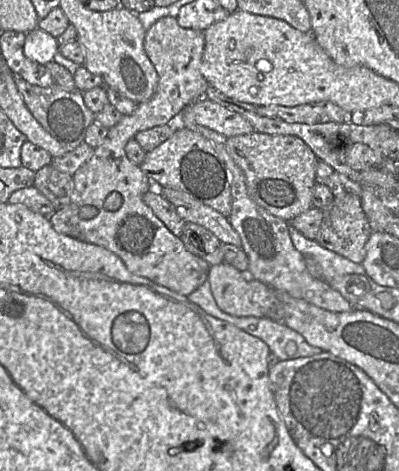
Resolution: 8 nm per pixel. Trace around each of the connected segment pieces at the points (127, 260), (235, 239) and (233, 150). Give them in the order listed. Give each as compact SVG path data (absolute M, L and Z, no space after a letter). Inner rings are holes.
M163 17L146 30L144 50L158 74L158 84L154 95L146 102L139 103L130 115L123 115L121 120L109 129L104 142L94 149L93 155L73 175L74 188L70 204L57 209L48 217L53 228L58 232L75 239L102 246L116 254L131 273L145 277L152 282L165 287L179 295L188 296L202 285L208 277L210 265L203 259L186 250L180 237L175 236L164 223L156 217L151 208L146 205L143 196L155 189L155 185L141 170L140 166L132 163L125 152L127 142L135 138L138 132L167 124L180 117L182 111L194 101L205 96L209 87L201 73L201 63L205 45L203 31L186 29L179 26L176 18ZM118 192L123 198L121 207L116 211L106 211L104 202L112 193ZM91 205L98 209L98 214L92 219L83 219L79 215L79 208Z
M168 187L159 188L158 191L175 207L184 221L205 227L223 244L241 247L240 236L232 227L228 217L183 191Z
M253 131L227 138L226 149L245 175L248 195L268 213L290 223L312 207L319 159L301 138Z

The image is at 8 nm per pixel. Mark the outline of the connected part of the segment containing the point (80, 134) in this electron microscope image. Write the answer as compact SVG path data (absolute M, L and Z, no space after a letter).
M14 75L14 79L34 118L66 151L74 150L83 142L85 143L86 131L95 121L95 114L85 105L82 92L78 90L66 91L57 84L50 87L32 85L19 75Z

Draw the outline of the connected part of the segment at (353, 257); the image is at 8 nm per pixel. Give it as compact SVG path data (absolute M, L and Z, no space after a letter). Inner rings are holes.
M349 192L337 195L328 208L321 210L324 210L324 218L317 242L353 262L361 263L366 256L366 244L373 232L369 219L362 208L361 196Z

